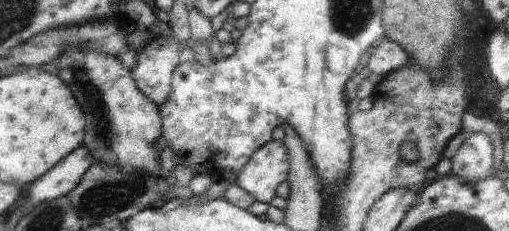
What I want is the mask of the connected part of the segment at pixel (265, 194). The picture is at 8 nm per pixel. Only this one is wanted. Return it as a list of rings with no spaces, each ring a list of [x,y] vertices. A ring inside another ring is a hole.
[[[271,139],[254,152],[237,175],[235,183],[256,201],[270,203],[278,185],[286,181],[290,171],[290,155],[286,145]]]

